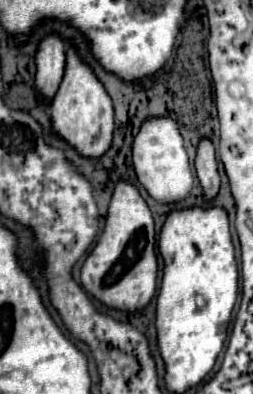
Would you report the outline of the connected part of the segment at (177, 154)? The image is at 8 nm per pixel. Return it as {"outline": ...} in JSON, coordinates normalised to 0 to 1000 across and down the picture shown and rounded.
{"outline":[[[660,292],[589,297],[557,312],[526,353],[526,419],[549,464],[565,464],[581,490],[628,515],[692,515],[739,500],[763,475],[763,444],[747,429],[747,398],[723,368],[715,327],[700,307]]]}

